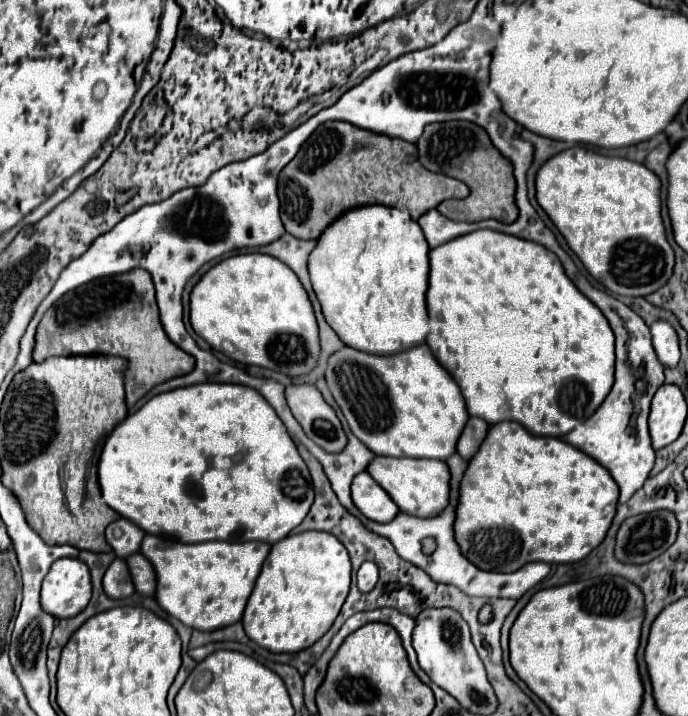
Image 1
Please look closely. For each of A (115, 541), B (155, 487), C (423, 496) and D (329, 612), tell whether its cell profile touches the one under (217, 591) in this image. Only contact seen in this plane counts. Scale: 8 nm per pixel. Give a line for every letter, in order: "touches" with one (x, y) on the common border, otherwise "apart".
A: touches (141, 542)
B: touches (207, 540)
C: apart
D: touches (254, 583)

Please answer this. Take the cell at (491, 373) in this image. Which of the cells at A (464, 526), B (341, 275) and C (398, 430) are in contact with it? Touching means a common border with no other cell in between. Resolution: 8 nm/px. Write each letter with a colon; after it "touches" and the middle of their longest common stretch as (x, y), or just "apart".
A: touches (525, 428)
B: touches (425, 295)
C: touches (450, 376)

